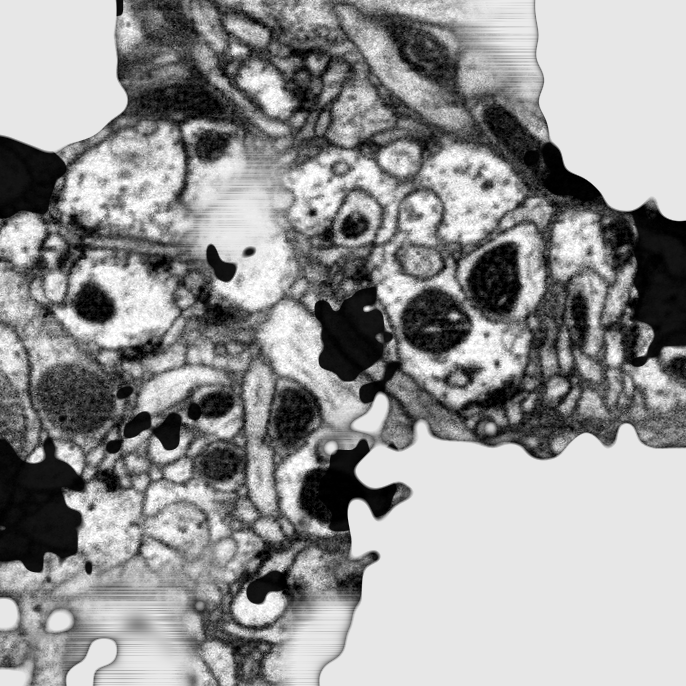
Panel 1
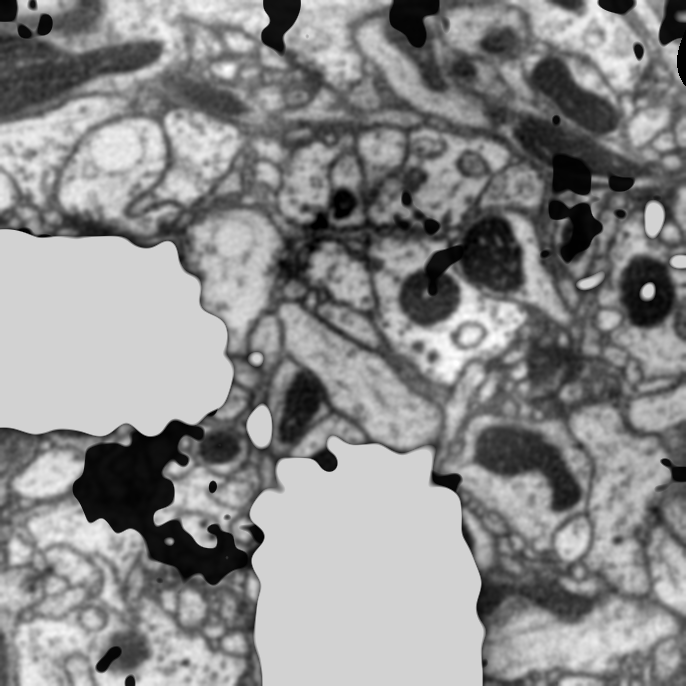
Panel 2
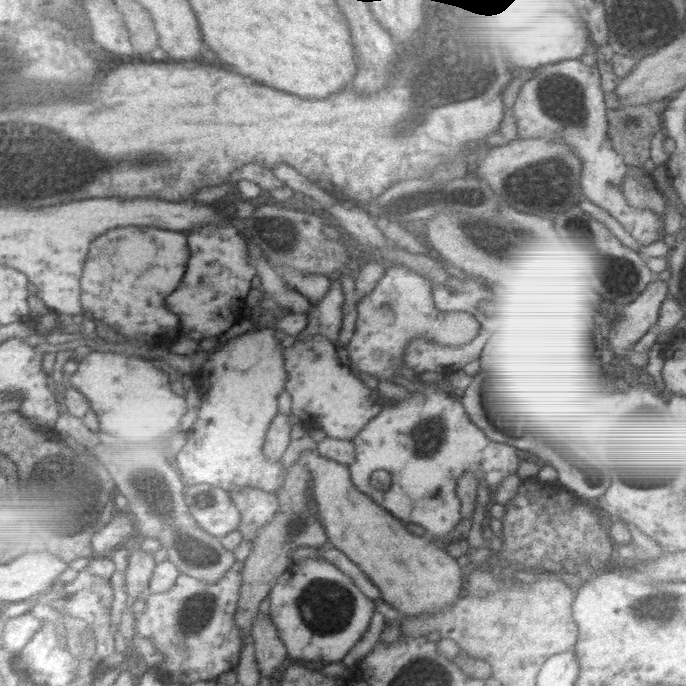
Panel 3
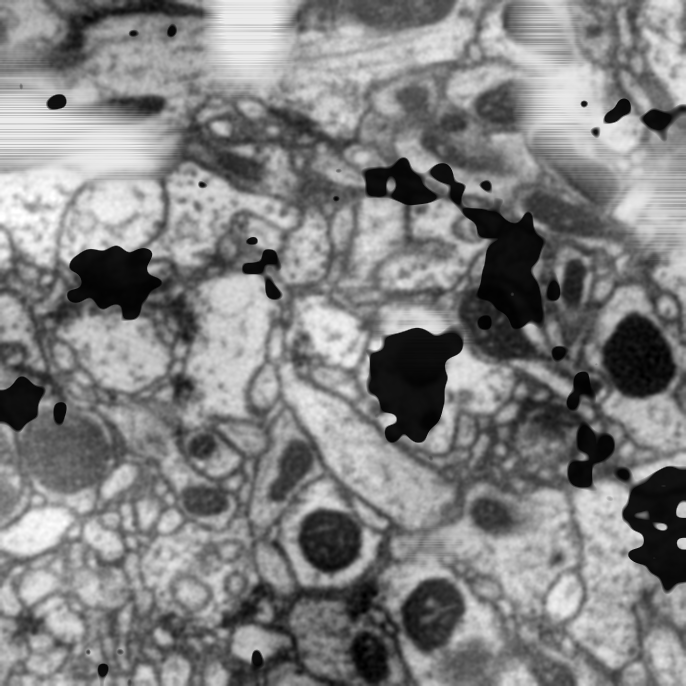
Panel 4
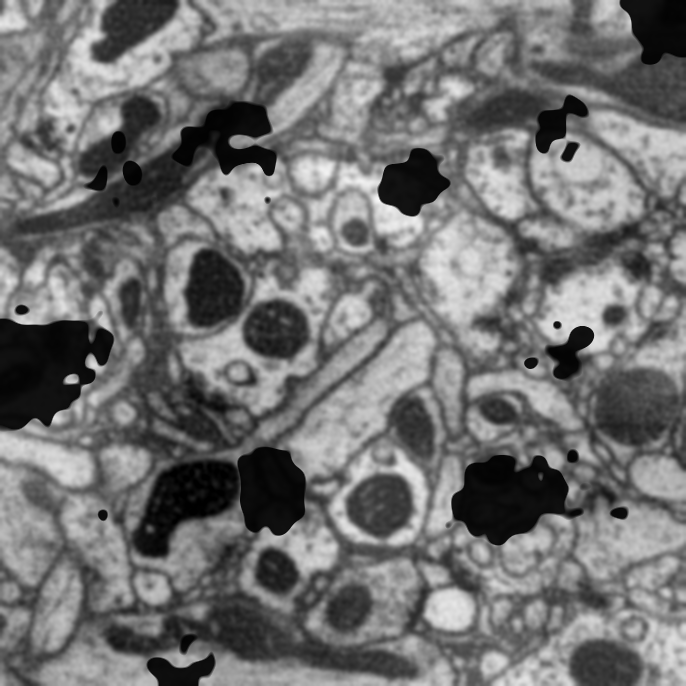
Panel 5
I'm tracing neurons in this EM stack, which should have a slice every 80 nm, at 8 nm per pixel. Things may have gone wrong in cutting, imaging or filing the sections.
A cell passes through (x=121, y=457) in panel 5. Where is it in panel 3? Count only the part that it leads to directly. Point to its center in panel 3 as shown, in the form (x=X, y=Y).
(x=632, y=635)

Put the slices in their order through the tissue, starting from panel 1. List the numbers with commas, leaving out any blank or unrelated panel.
1, 5, 2, 4, 3

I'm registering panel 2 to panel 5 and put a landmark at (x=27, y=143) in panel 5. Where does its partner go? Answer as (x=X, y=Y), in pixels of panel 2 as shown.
(x=665, y=92)

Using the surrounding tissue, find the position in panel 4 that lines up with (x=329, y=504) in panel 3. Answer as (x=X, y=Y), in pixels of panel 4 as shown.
(x=327, y=437)

